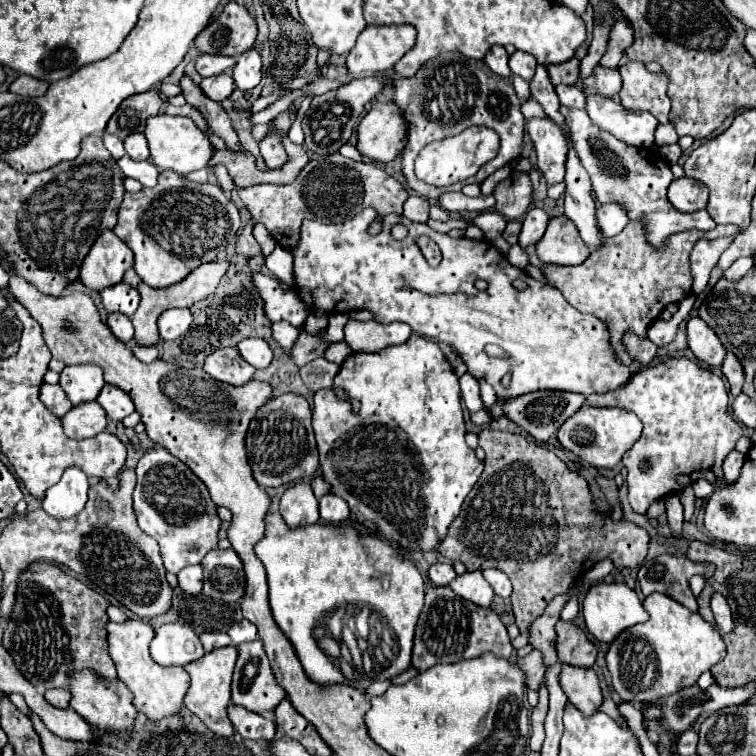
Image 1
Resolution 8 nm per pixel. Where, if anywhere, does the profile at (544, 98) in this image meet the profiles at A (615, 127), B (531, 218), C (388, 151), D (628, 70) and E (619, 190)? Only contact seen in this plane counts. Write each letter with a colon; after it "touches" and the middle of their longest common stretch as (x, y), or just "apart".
A: apart
B: apart
C: apart
D: apart
E: touches (564, 121)

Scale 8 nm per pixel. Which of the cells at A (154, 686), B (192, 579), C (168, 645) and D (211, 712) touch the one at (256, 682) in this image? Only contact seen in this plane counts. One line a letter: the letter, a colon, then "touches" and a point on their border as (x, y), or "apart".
A: apart
B: apart
C: apart
D: touches (232, 674)

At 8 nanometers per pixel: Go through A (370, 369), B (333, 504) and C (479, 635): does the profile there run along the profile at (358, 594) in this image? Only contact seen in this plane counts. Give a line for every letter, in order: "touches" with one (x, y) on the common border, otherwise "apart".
A: touches (386, 539)
B: touches (332, 522)
C: touches (415, 625)

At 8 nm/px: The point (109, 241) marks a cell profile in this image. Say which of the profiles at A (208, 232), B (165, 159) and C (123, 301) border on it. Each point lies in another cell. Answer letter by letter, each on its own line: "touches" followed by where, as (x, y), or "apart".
A: touches (126, 246)
B: apart
C: touches (110, 286)

